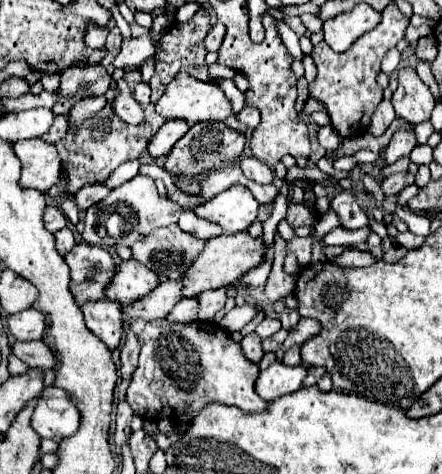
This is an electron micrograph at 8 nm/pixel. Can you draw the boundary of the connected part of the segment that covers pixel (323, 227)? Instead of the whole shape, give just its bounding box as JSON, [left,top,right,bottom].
[313,207,341,251]

